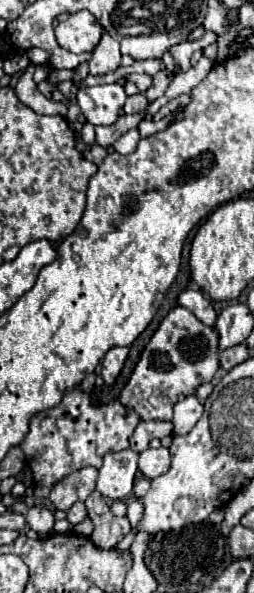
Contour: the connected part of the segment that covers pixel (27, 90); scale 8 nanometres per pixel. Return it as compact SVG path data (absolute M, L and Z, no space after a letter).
M30 64L30 68L20 76L18 80L18 86L16 86L16 96L22 104L26 104L28 108L32 108L36 114L42 114L42 116L66 116L68 114L68 108L60 102L52 102L48 100L34 84L32 80L32 70L34 66Z

